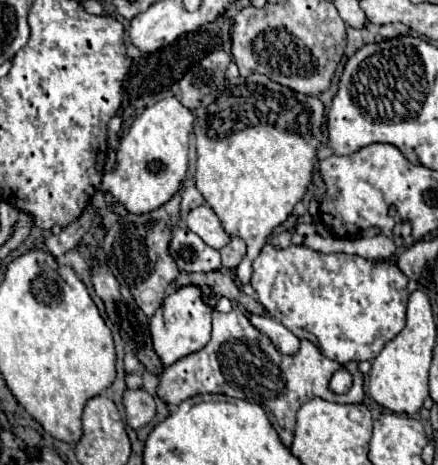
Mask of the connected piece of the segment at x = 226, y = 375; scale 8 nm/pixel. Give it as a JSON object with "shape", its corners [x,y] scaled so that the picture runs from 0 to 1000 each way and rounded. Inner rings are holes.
{"shape":[[[537,660],[523,673],[486,669],[482,733],[450,759],[436,759],[404,781],[386,785],[363,819],[358,849],[381,871],[409,871],[422,858],[459,845],[505,845],[568,867],[591,867],[628,897],[632,931],[651,961],[669,948],[674,892],[692,867],[715,854],[733,854],[760,867],[824,867],[829,862],[829,806],[811,776],[792,781],[792,798],[806,806],[806,828],[788,849],[769,849],[751,837],[751,819],[779,781],[747,772],[710,733],[687,729],[687,746],[674,763],[646,763],[628,751],[610,720],[591,716],[559,673]]]}

